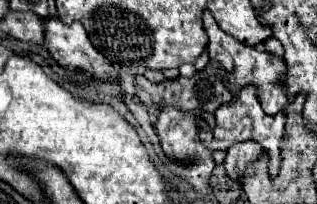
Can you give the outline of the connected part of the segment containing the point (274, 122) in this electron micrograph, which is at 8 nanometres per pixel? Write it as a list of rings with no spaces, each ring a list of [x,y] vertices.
[[[247,84],[241,88],[241,94],[231,100],[231,102],[225,102],[221,104],[217,110],[215,110],[215,128],[213,132],[209,134],[207,140],[203,140],[203,144],[209,148],[209,150],[227,150],[231,148],[235,142],[243,142],[243,140],[257,140],[263,150],[269,154],[271,158],[271,164],[269,164],[269,170],[271,170],[271,176],[275,176],[279,172],[279,166],[281,166],[281,138],[283,138],[283,126],[285,126],[285,112],[279,112],[275,116],[269,116],[263,112],[261,108],[261,102],[259,102],[259,96],[257,96],[257,88]]]

